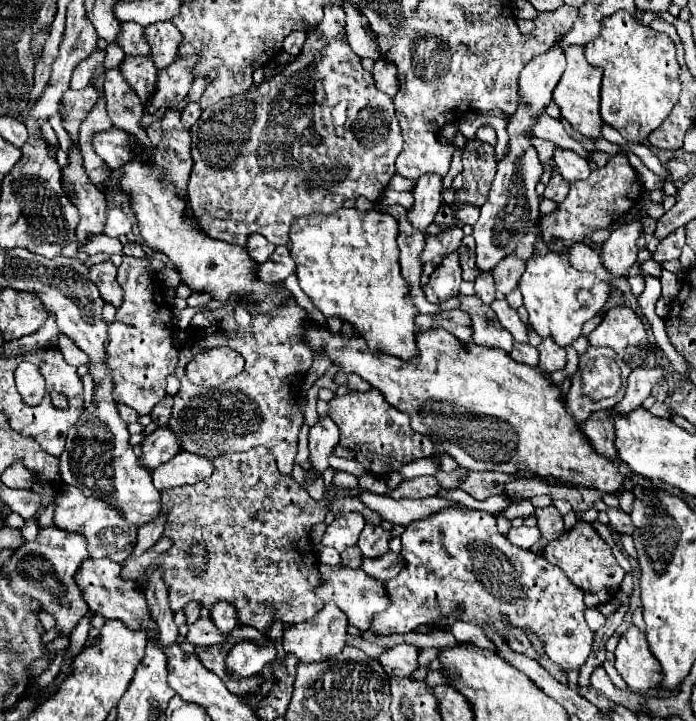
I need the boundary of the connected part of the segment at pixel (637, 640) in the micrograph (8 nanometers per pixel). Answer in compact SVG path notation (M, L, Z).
M630 627L618 641L614 651L616 669L634 693L656 689L662 681L660 663L648 649L648 641L638 627Z

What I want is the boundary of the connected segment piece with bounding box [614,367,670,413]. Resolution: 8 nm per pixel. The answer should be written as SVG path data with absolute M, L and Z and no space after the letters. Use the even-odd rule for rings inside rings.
M662 367L634 369L628 377L626 395L624 395L622 401L618 401L614 405L614 409L618 409L618 413L632 413L634 409L642 407L644 399L650 397L650 391L652 391L654 383L658 383L660 379L666 379L668 375L670 375L670 371L666 371Z

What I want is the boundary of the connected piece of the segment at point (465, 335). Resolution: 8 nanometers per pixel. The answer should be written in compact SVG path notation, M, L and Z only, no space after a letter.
M460 309L454 311L442 311L438 315L418 315L416 317L418 331L430 331L430 329L448 329L460 343L470 343L470 315L462 313Z

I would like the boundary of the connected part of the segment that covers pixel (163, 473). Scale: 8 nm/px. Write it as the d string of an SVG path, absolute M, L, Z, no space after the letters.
M182 451L170 463L164 463L158 469L154 469L152 477L154 477L154 487L162 491L180 485L194 485L212 475L212 471L214 465L210 459Z

